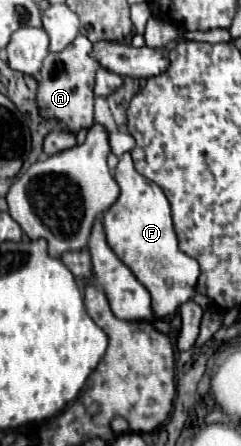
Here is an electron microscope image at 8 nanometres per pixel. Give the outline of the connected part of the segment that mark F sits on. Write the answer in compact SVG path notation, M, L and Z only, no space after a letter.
M129 153L119 159L115 167L115 181L121 193L103 215L107 243L151 293L153 319L165 319L177 313L177 309L193 297L193 289L199 279L199 263L179 249L171 219L171 205L163 189L135 169Z

